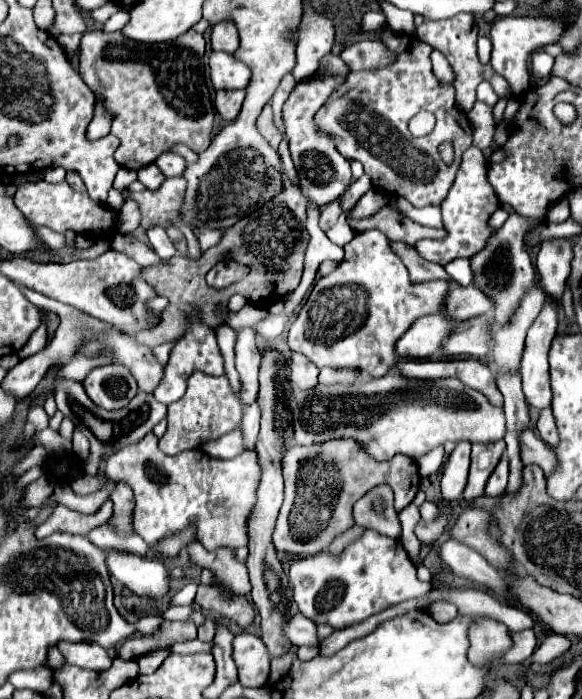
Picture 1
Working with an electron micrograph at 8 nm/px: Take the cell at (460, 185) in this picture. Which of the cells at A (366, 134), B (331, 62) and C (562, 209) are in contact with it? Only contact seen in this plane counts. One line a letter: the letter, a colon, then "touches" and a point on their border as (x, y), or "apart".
A: touches (456, 173)
B: apart
C: apart

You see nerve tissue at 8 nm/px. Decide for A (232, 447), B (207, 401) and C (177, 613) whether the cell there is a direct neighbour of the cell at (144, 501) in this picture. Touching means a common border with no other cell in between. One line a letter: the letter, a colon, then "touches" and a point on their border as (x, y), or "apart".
A: touches (219, 458)
B: touches (174, 454)
C: apart

